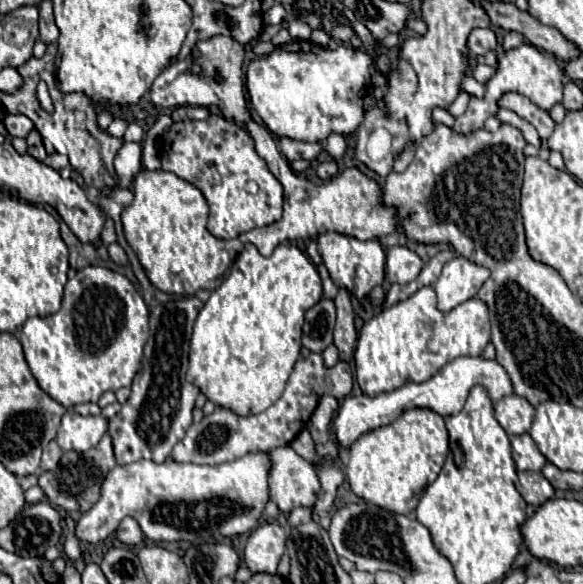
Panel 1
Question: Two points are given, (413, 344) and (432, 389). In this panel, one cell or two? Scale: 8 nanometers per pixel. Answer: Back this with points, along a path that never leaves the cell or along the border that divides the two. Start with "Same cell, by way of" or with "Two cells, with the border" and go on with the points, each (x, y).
Two cells, with the border (359, 392), (370, 397), (377, 397), (380, 393), (393, 391), (410, 381), (418, 383), (427, 381), (444, 367), (446, 363), (458, 357), (481, 356)

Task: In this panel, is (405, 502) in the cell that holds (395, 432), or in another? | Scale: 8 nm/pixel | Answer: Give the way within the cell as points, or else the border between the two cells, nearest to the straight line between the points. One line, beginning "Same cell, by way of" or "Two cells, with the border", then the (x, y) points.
Same cell, by way of (398, 503)

